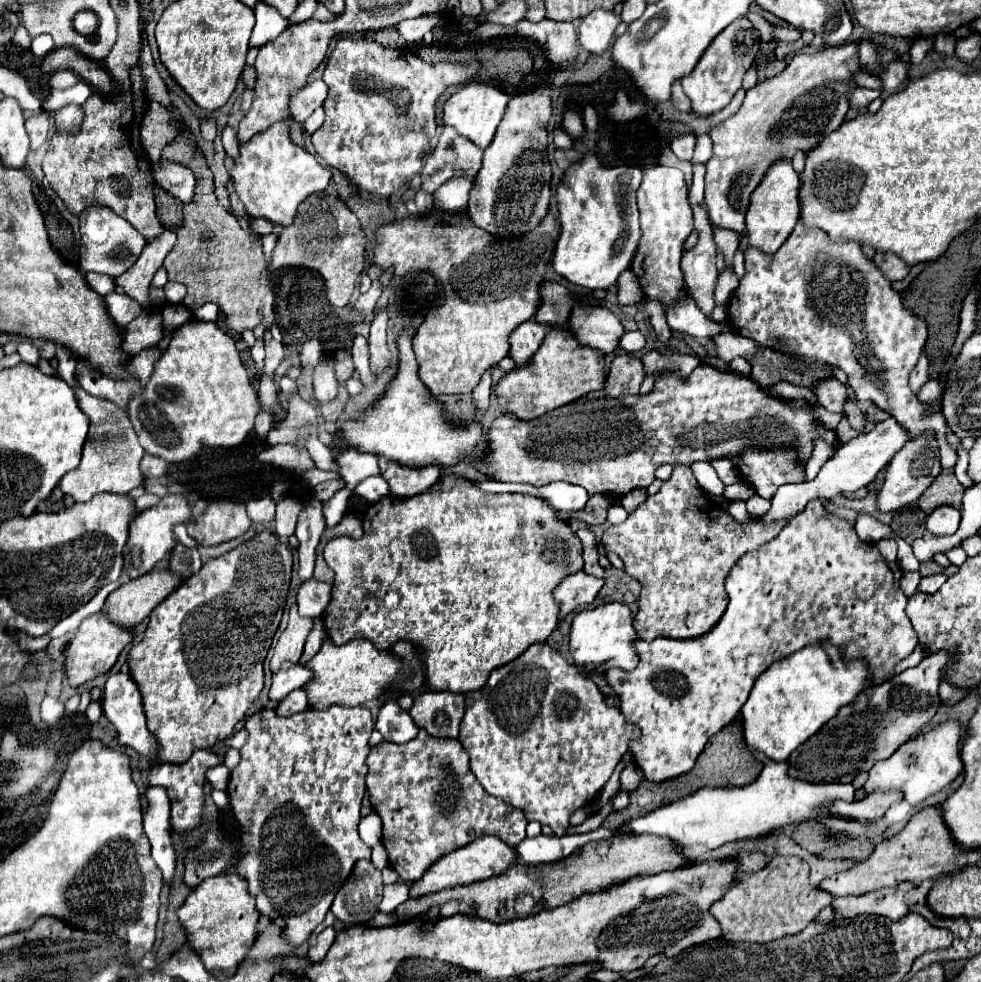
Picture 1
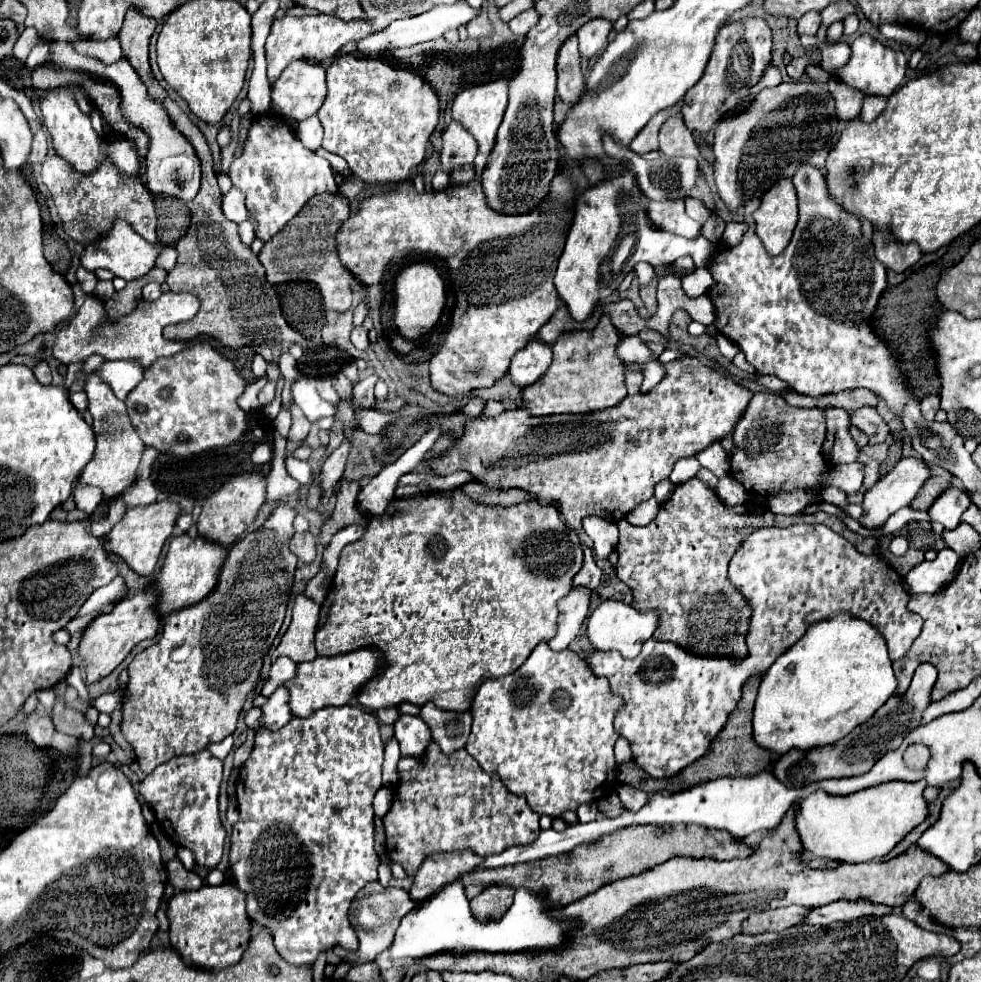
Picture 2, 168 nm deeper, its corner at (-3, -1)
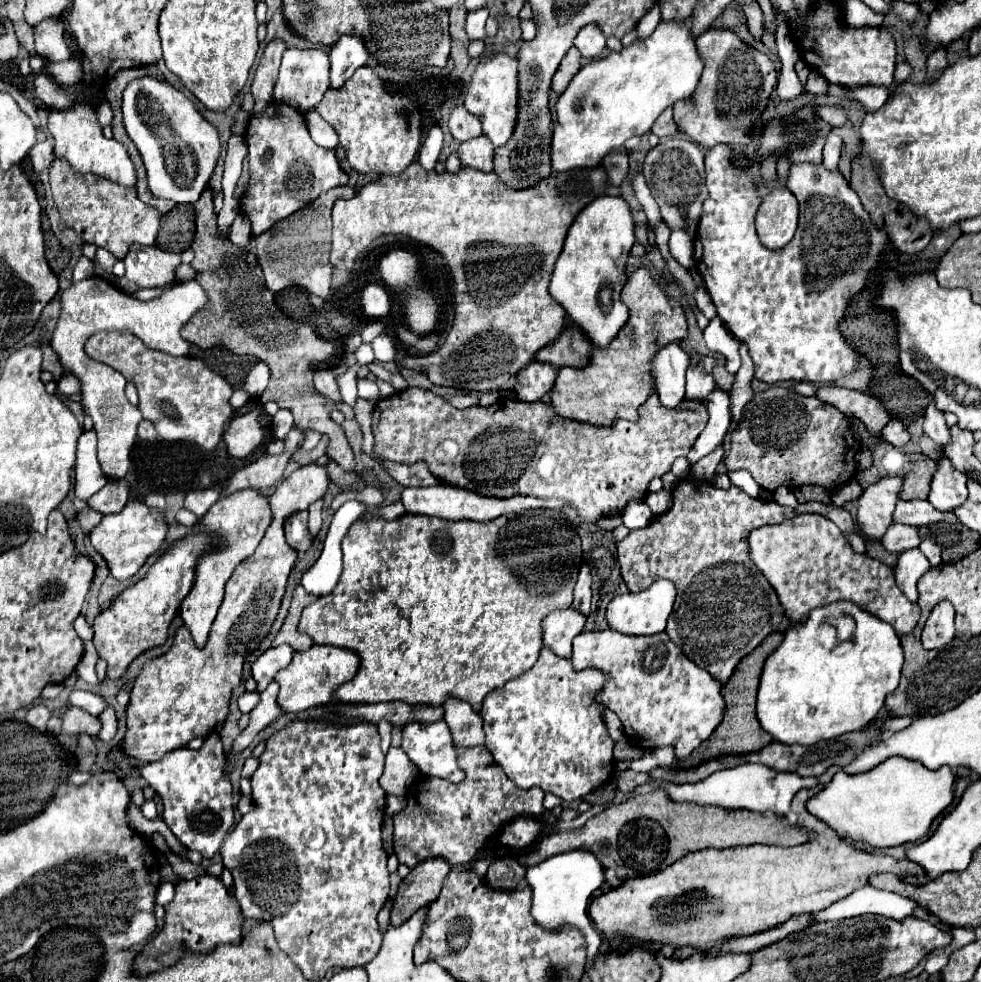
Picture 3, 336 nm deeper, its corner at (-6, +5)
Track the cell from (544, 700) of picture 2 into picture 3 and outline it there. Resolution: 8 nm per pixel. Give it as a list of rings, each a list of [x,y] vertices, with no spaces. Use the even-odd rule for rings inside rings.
[[[549,648],[541,650],[535,666],[515,680],[509,680],[503,688],[489,692],[483,700],[481,716],[483,730],[487,736],[487,750],[493,754],[497,764],[519,788],[539,786],[543,792],[551,792],[565,802],[581,798],[591,790],[609,782],[615,774],[613,764],[613,740],[609,738],[607,726],[601,718],[603,704],[595,702],[595,694],[603,688],[607,676],[601,670],[585,668],[581,672],[573,670],[571,660],[553,654]]]

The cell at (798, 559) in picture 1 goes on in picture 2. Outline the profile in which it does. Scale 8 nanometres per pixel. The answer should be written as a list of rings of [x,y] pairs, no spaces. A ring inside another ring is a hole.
[[[794,524],[788,528],[760,528],[756,530],[742,546],[736,550],[734,558],[728,566],[728,578],[734,582],[734,588],[750,602],[752,618],[746,634],[748,654],[744,658],[732,656],[696,656],[674,642],[658,642],[648,640],[642,646],[642,652],[626,660],[618,652],[594,652],[590,656],[590,668],[596,676],[606,676],[614,696],[624,700],[624,708],[618,712],[614,722],[616,732],[626,738],[632,746],[634,762],[652,778],[662,780],[678,774],[682,768],[690,766],[698,758],[702,758],[728,722],[728,716],[736,708],[742,698],[744,682],[752,676],[764,674],[778,656],[782,656],[788,648],[792,648],[806,632],[808,626],[820,622],[824,618],[832,618],[834,614],[852,614],[854,618],[866,620],[886,640],[890,660],[902,658],[912,642],[918,638],[922,630],[922,618],[914,612],[908,612],[906,604],[910,592],[906,590],[902,576],[880,556],[880,554],[860,554],[846,538],[832,532],[824,524]]]

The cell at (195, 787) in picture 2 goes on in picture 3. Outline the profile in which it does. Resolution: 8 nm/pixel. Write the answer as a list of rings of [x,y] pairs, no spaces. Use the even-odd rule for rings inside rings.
[[[217,732],[205,738],[199,750],[177,748],[165,754],[159,762],[151,762],[141,768],[141,776],[149,786],[161,794],[163,812],[161,818],[177,836],[177,840],[189,850],[199,852],[203,858],[213,858],[219,844],[229,834],[235,822],[233,792],[227,774],[223,772],[225,752]]]

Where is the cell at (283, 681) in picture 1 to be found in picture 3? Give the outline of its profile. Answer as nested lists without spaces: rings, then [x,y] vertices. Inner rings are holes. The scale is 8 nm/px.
[[[287,644],[269,648],[259,658],[255,658],[251,664],[251,674],[257,682],[257,692],[263,692],[267,684],[275,678],[275,674],[291,662],[291,658],[293,658],[293,648],[289,648]]]

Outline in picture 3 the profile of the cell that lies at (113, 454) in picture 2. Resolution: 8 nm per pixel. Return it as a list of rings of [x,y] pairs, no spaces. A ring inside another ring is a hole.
[[[91,276],[87,280],[71,284],[61,294],[61,314],[51,336],[51,348],[57,354],[61,366],[65,366],[67,372],[81,382],[81,408],[93,420],[97,434],[97,460],[107,478],[125,478],[131,466],[131,450],[138,439],[138,426],[143,416],[139,408],[131,406],[125,396],[127,380],[123,378],[123,374],[101,362],[93,362],[85,354],[83,346],[87,338],[101,330],[129,330],[131,334],[137,334],[137,338],[151,350],[161,350],[173,356],[187,356],[191,344],[183,340],[181,328],[199,308],[205,306],[205,298],[207,296],[201,284],[197,280],[191,280],[175,284],[159,298],[141,302],[133,294],[117,290],[113,284],[99,276]]]

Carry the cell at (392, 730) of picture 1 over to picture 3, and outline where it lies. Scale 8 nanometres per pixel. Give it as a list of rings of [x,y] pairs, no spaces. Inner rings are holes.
[[[443,720],[433,724],[407,724],[403,728],[401,748],[425,776],[449,782],[461,782],[465,778],[465,772],[457,764],[453,736]]]

